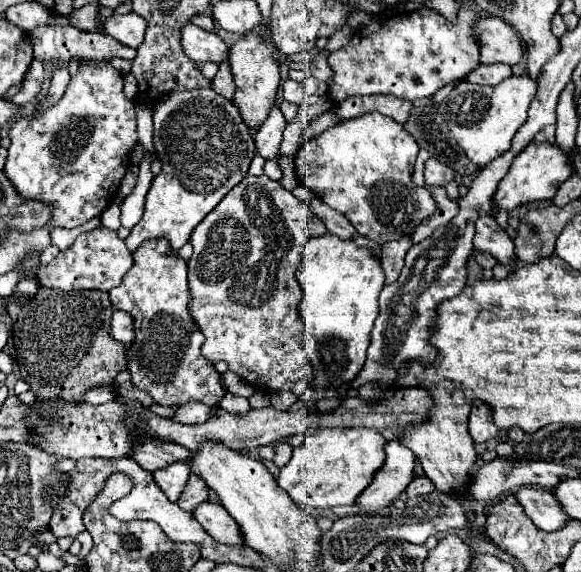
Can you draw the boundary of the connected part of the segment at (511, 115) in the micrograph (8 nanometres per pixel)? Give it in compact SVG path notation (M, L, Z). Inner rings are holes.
M527 74L511 76L497 86L477 86L471 82L457 84L451 94L437 106L445 122L449 122L451 134L463 148L469 160L477 166L487 166L491 160L511 150L511 140L527 120L527 108L537 92L537 82Z

